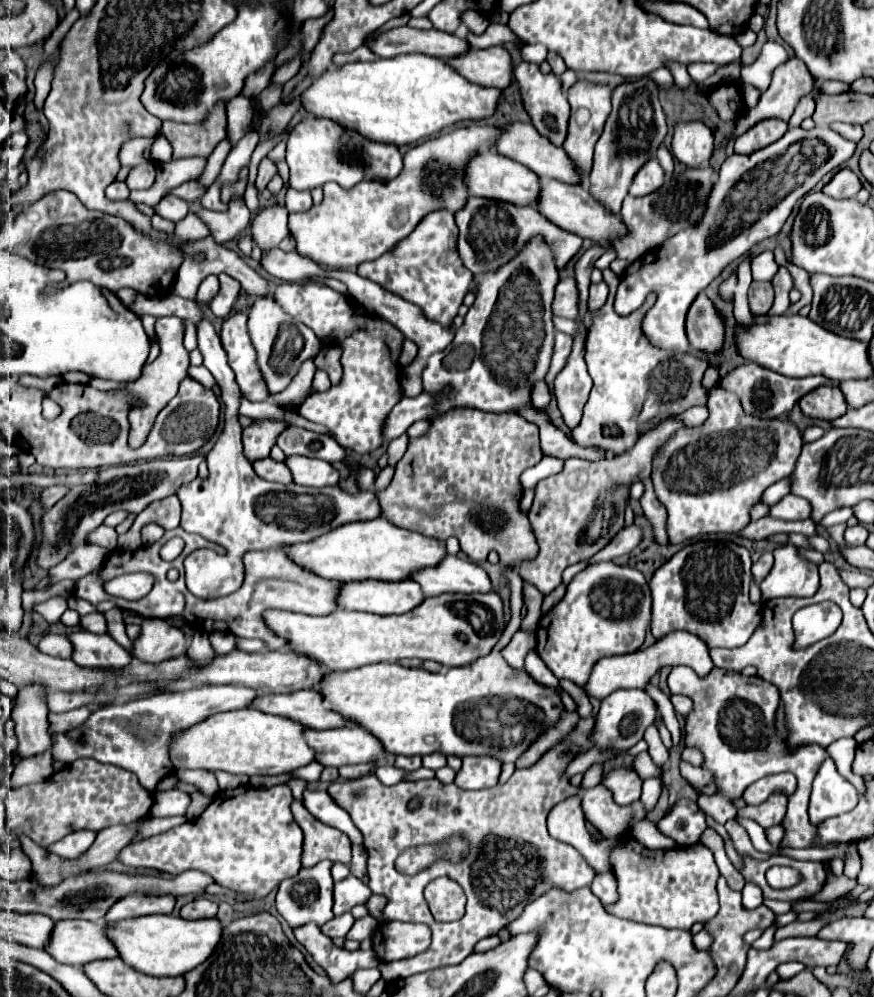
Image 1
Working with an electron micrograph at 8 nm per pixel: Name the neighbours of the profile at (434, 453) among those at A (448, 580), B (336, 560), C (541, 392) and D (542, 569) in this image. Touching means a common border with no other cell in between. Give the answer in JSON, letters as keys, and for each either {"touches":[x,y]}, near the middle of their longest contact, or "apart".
{"A":{"touches":[473,561]},"B":{"touches":[411,530]},"C":"apart","D":{"touches":[536,541]}}

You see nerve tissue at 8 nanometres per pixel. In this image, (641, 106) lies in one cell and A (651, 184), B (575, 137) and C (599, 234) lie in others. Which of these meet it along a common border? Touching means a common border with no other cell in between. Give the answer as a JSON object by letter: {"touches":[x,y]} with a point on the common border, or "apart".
{"A":{"touches":[637,171]},"B":{"touches":[601,132]},"C":{"touches":[599,201]}}

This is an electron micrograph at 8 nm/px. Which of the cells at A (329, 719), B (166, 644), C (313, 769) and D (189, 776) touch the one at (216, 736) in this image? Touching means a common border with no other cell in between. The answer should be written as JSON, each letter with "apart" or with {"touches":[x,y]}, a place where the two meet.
{"A":{"touches":[281,716]},"B":"apart","C":{"touches":[303,765]},"D":{"touches":[195,768]}}

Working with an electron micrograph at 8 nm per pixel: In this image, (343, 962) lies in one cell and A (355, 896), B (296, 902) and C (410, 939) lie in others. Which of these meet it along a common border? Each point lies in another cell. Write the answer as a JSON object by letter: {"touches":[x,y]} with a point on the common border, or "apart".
{"A":"apart","B":{"touches":[307,923]},"C":{"touches":[375,954]}}

